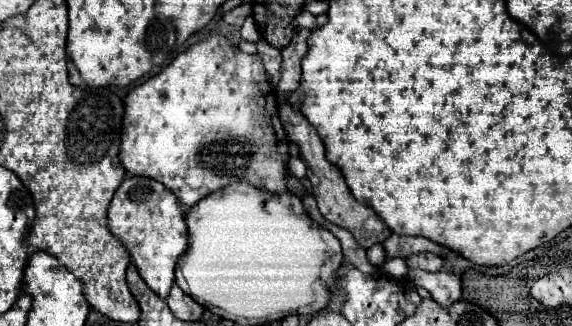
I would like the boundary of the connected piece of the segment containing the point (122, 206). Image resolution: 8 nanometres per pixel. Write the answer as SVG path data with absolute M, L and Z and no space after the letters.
M126 178L110 202L108 228L128 250L142 280L164 300L174 284L176 260L188 246L184 210L180 208L178 198L164 184L152 178Z

